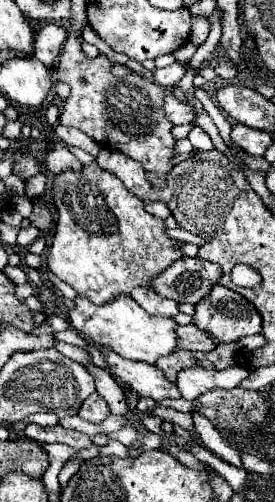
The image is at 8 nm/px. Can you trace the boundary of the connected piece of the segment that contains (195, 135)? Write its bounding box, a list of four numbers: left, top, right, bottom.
[188,127,214,151]

